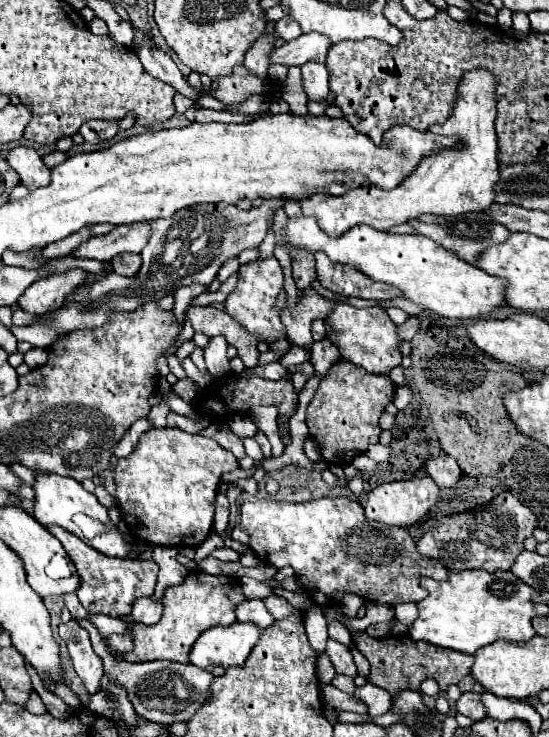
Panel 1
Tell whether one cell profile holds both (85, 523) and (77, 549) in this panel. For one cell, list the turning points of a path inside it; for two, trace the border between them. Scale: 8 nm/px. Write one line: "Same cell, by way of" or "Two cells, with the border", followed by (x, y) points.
Two cells, with the border (47, 528), (51, 526), (61, 527), (82, 539), (92, 549), (108, 557), (138, 559)

